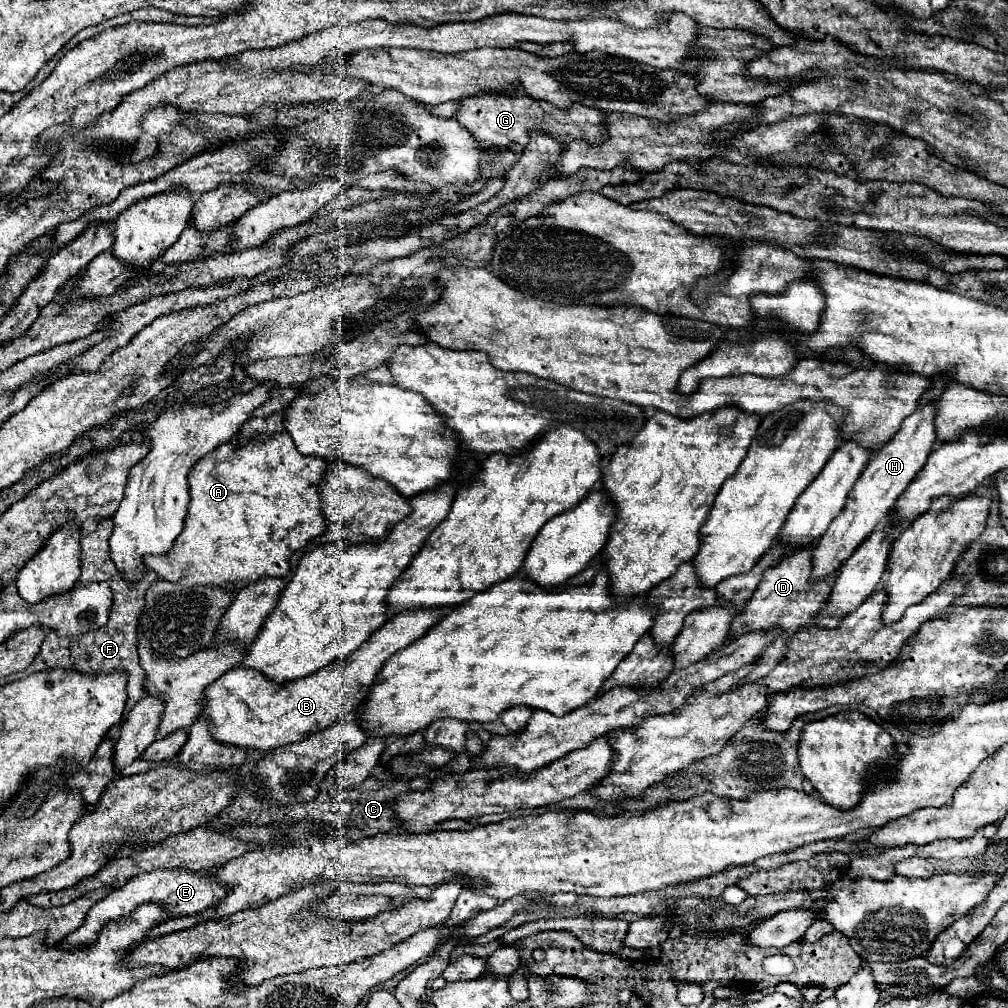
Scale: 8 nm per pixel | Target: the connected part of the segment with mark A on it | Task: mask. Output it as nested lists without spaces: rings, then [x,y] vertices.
[[[286,431],[282,433],[276,433],[268,435],[261,433],[251,438],[246,445],[238,445],[236,439],[228,441],[228,443],[222,443],[220,447],[216,447],[214,451],[210,451],[208,455],[204,455],[188,473],[188,481],[190,481],[190,505],[188,505],[188,515],[184,519],[184,529],[182,533],[178,535],[178,539],[174,541],[172,545],[172,551],[170,553],[164,553],[164,555],[144,555],[144,565],[154,571],[160,579],[166,579],[166,581],[174,581],[174,583],[184,583],[188,587],[192,585],[220,585],[224,589],[242,589],[246,587],[248,583],[254,583],[258,581],[260,577],[286,577],[288,569],[290,569],[290,557],[294,553],[298,553],[300,549],[306,549],[308,547],[308,541],[322,535],[326,531],[326,523],[322,519],[322,509],[320,509],[320,483],[322,483],[322,477],[324,477],[324,471],[326,471],[326,463],[318,457],[308,457],[308,455],[302,455],[298,453],[292,437]]]

